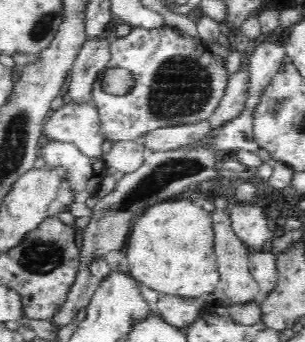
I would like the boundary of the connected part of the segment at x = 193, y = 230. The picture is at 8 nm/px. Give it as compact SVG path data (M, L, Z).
M165 199L149 205L130 226L126 257L131 274L160 294L205 297L220 274L210 214L190 199Z

